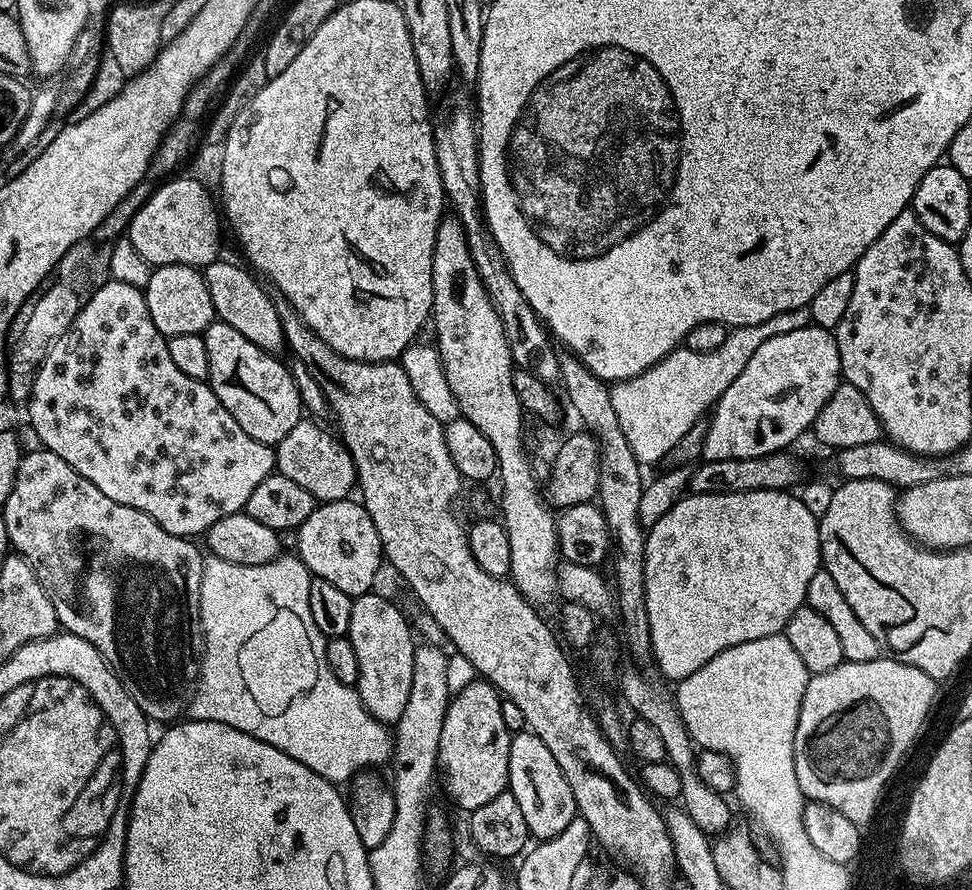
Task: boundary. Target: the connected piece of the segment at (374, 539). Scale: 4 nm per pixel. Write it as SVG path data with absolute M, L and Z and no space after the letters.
M345 498L317 503L310 518L296 529L296 552L315 579L330 582L330 586L338 586L342 594L355 598L373 591L375 584L372 583L382 565L382 549L378 530L374 530L374 522L370 522L370 514L363 503L353 500Z

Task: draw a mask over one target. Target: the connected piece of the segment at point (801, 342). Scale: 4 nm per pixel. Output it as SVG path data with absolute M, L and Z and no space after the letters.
M809 322L802 330L790 330L790 334L772 336L758 350L754 350L754 358L746 362L746 370L730 382L726 394L710 413L708 433L702 453L705 461L722 458L758 458L768 456L772 452L783 452L791 449L792 443L811 429L816 423L822 406L834 394L834 390L842 383L840 371L840 355L835 335L827 328L817 328Z

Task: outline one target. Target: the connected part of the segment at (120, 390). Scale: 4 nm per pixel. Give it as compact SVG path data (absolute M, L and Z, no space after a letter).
M111 278L81 303L80 313L76 315L66 334L59 336L49 348L47 358L40 363L40 369L35 374L32 394L27 400L26 407L27 423L36 431L39 443L43 447L49 452L58 454L62 462L70 462L70 466L74 466L74 470L78 470L82 478L94 482L94 486L98 486L98 490L102 490L106 498L114 498L114 502L122 506L134 506L134 510L142 510L142 514L154 518L154 522L158 522L158 526L162 526L162 530L166 530L166 534L171 536L203 537L208 528L214 526L214 522L218 522L218 518L226 518L235 512L244 511L246 502L250 502L250 494L254 494L255 488L258 487L258 482L273 475L276 466L273 445L250 438L250 434L246 434L246 430L242 430L242 426L234 422L234 414L230 414L230 410L222 406L211 384L189 378L186 374L182 374L182 370L178 370L178 366L174 366L174 361L170 358L168 341L150 318L150 310L146 306L143 291Z

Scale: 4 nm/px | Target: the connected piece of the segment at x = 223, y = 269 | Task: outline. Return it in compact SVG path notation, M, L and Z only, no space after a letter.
M218 258L202 270L206 290L210 290L210 302L214 302L216 320L226 322L226 326L234 326L234 330L238 330L242 338L250 338L250 342L254 342L254 346L262 350L273 354L285 351L282 322L278 318L275 299L271 295L268 297L269 289L247 267L239 268L238 265L224 259Z

